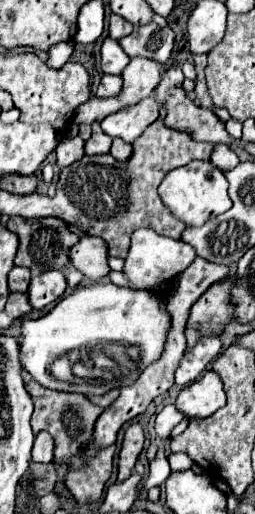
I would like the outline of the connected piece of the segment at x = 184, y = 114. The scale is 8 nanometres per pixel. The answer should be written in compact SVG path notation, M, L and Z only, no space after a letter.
M172 66L172 68L168 68L164 72L160 84L154 90L154 98L166 108L166 118L164 118L166 126L170 126L174 130L190 132L190 134L194 134L196 140L208 140L208 142L214 142L214 144L230 144L232 142L232 136L226 132L224 122L220 122L220 118L212 110L194 104L194 100L182 88L182 82L184 82L182 68L180 66Z

